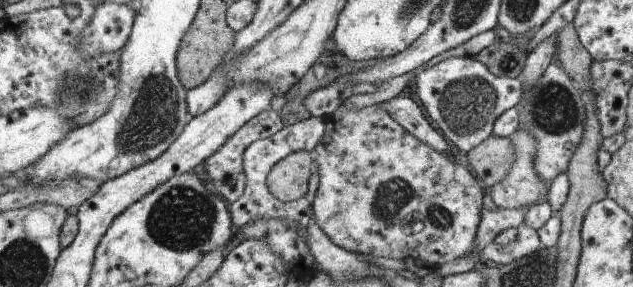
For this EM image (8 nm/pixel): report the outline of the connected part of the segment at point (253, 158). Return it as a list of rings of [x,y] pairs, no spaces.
[[[309,117],[301,122],[297,122],[290,126],[284,126],[275,135],[267,139],[257,140],[251,143],[244,151],[243,155],[243,169],[246,175],[246,186],[244,192],[237,201],[232,205],[233,227],[237,227],[237,231],[241,231],[243,227],[247,227],[249,223],[255,223],[257,219],[291,219],[295,221],[301,229],[305,229],[314,217],[311,201],[307,197],[292,201],[284,202],[277,197],[271,195],[271,191],[267,189],[266,177],[268,172],[281,159],[285,159],[287,155],[295,153],[296,151],[314,152],[315,147],[323,141],[327,134],[326,119],[320,117]]]

